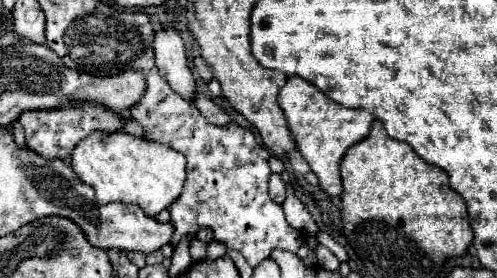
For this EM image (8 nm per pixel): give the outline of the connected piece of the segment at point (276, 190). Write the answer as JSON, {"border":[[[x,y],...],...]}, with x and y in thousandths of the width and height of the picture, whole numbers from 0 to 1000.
{"border":[[[549,626],[545,647],[541,647],[541,705],[557,734],[569,734],[569,719],[573,719],[573,662],[569,662],[561,626]]]}

